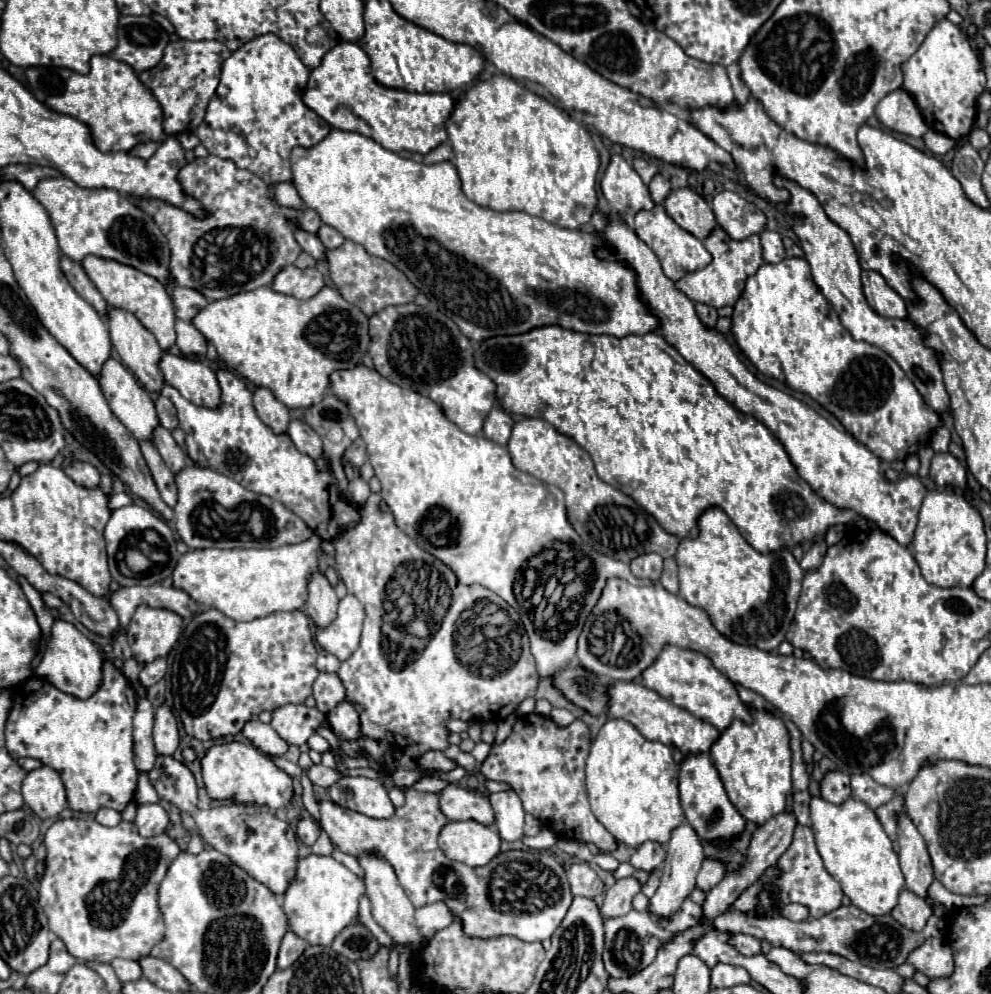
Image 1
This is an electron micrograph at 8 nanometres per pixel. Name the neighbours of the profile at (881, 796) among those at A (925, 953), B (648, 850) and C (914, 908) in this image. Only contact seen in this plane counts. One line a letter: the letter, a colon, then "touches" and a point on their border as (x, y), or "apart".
A: apart
B: apart
C: apart

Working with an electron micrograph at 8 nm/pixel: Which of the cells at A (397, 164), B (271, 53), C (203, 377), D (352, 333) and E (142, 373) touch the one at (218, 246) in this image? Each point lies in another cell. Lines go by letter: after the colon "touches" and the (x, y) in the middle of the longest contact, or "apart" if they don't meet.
A: touches (316, 213)
B: touches (241, 168)
C: apart
D: touches (239, 293)
E: apart

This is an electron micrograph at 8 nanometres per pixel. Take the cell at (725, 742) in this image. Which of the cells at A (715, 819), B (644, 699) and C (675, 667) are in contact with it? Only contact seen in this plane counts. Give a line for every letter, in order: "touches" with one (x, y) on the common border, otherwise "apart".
A: touches (725, 789)
B: touches (714, 742)
C: touches (741, 720)

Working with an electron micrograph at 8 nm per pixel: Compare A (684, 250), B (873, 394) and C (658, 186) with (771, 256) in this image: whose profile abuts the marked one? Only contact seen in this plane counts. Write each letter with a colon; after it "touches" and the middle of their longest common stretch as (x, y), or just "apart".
A: apart
B: touches (774, 263)
C: apart

